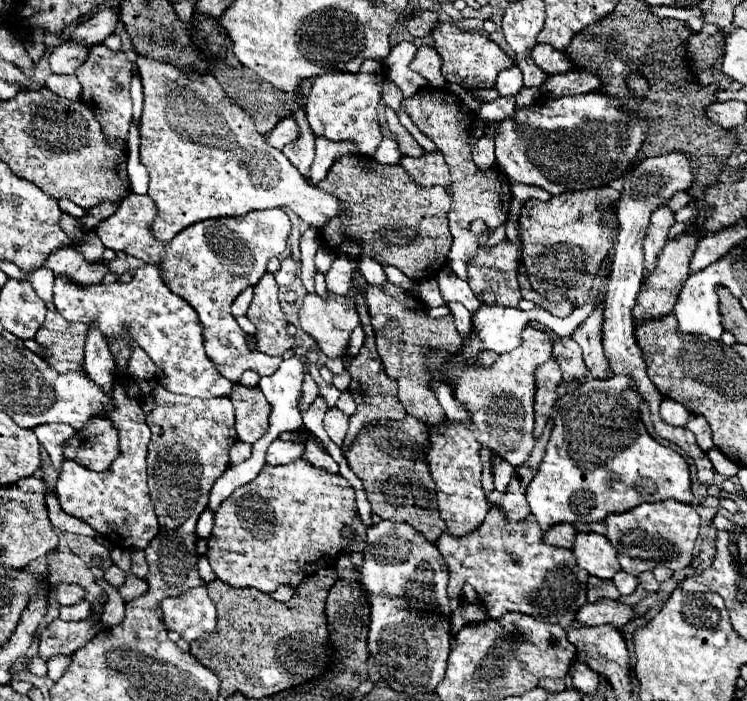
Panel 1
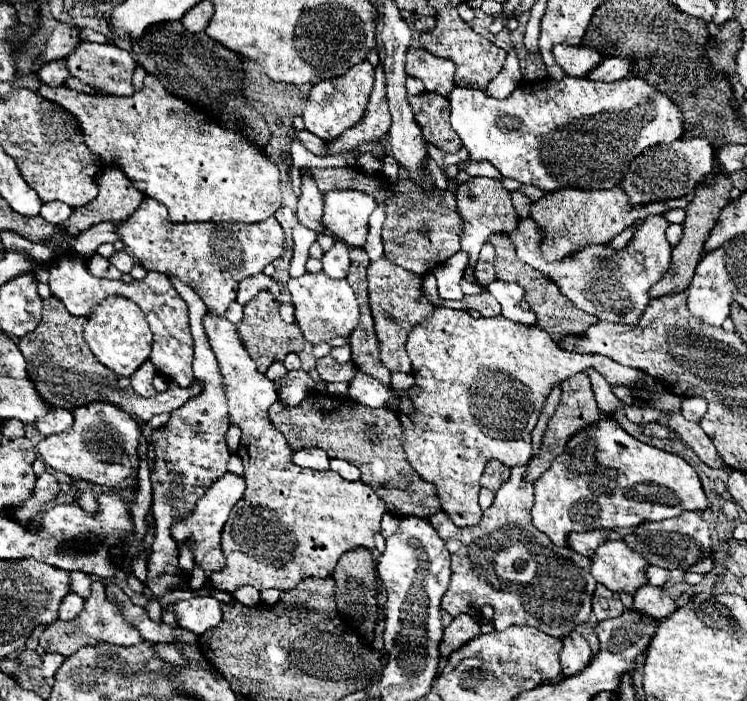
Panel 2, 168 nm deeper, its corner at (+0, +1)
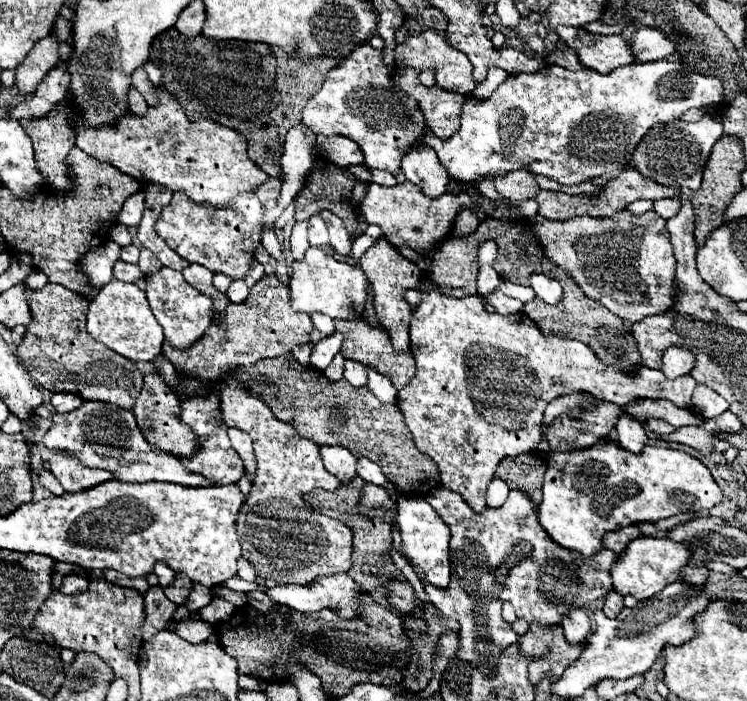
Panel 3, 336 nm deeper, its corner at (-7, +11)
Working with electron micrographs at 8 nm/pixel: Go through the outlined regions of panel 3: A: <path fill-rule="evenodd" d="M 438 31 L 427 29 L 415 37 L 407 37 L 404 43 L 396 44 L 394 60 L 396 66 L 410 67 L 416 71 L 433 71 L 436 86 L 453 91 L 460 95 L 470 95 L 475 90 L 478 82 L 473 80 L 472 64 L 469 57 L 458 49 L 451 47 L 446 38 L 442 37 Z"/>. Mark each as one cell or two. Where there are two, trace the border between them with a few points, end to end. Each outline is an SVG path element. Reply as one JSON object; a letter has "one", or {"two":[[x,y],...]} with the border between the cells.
{"A":"one"}

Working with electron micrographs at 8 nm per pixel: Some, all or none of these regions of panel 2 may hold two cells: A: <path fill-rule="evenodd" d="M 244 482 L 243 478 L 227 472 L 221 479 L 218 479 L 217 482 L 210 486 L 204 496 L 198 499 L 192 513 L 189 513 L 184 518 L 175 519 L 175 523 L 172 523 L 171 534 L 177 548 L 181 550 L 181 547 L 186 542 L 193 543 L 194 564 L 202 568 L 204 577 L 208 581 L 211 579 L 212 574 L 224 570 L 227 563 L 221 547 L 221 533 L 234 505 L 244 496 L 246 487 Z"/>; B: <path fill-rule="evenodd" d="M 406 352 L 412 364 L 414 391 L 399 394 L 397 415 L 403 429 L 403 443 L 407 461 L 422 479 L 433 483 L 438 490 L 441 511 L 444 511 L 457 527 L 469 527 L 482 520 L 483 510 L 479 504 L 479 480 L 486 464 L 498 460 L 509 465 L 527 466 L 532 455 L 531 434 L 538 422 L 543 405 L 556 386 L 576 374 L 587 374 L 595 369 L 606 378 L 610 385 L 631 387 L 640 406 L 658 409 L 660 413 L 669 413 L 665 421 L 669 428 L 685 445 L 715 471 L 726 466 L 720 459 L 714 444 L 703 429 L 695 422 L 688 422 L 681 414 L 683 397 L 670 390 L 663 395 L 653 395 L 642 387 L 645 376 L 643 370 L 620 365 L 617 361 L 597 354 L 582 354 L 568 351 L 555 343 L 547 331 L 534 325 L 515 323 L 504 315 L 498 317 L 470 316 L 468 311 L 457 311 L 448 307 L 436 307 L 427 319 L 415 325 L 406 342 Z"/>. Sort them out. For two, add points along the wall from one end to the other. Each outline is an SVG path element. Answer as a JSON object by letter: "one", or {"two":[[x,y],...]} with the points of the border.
{"A":"one","B":"one"}

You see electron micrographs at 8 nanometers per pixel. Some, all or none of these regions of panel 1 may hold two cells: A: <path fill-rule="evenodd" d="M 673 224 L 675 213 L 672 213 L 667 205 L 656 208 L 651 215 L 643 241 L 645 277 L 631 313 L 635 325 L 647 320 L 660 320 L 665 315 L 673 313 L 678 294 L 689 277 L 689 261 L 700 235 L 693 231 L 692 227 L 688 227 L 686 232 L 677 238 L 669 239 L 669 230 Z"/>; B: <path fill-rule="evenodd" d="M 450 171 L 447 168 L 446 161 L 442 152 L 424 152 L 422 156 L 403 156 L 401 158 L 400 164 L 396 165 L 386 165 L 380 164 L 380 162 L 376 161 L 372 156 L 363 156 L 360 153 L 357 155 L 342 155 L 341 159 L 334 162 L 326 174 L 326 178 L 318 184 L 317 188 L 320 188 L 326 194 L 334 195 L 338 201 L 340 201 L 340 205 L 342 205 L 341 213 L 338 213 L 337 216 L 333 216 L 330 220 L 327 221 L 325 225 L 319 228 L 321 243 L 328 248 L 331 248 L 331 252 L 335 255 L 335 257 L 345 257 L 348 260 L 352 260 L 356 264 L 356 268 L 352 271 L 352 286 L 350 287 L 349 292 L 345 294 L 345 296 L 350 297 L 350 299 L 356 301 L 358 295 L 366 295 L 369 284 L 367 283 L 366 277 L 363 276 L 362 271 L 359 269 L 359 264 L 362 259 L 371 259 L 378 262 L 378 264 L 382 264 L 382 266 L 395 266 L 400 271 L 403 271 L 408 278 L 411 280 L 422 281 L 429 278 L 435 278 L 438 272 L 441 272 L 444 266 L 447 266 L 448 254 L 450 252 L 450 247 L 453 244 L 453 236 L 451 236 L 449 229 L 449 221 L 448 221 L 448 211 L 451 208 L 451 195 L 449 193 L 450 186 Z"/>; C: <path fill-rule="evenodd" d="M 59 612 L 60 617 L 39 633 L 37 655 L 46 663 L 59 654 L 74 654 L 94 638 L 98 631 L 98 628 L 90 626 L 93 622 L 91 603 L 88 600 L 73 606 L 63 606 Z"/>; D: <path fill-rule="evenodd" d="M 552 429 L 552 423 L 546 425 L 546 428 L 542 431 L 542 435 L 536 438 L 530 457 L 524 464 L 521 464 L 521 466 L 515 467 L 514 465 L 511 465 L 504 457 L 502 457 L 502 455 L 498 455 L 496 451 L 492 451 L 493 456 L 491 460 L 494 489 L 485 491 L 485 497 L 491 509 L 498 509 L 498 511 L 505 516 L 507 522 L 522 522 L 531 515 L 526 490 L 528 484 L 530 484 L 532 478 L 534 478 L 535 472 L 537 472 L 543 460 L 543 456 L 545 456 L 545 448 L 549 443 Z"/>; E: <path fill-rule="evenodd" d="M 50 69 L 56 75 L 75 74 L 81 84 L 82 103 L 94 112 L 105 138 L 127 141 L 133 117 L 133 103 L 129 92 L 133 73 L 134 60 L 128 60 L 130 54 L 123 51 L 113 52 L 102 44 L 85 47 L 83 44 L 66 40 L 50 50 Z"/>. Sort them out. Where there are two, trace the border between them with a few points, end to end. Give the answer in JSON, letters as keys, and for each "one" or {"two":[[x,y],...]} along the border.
{"A":{"two":[[668,238],[657,255],[655,266],[645,275]]},"B":{"two":[[400,164],[422,187],[442,185],[448,189]]},"C":{"two":[[59,618],[68,621],[90,620]]},"D":{"two":[[515,467],[505,489],[502,491],[494,489]]},"E":{"two":[[90,47],[85,59],[75,70],[75,73]]}}

